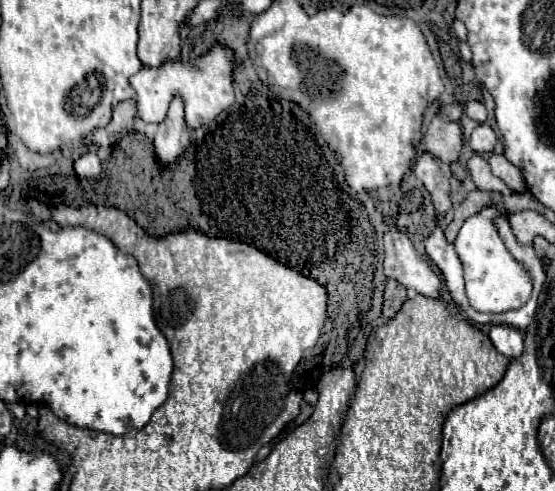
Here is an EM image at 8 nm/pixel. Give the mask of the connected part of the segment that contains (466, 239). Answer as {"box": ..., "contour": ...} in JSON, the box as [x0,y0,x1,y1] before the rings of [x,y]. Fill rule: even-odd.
{"box":[453,206,533,314],"contour":[[[487,206],[475,216],[467,218],[453,242],[463,262],[467,298],[477,312],[487,312],[487,314],[499,314],[521,308],[533,292],[531,274],[523,264],[519,264],[511,256],[505,242],[499,238],[497,228],[493,226],[493,216],[497,216],[497,208]]]}

